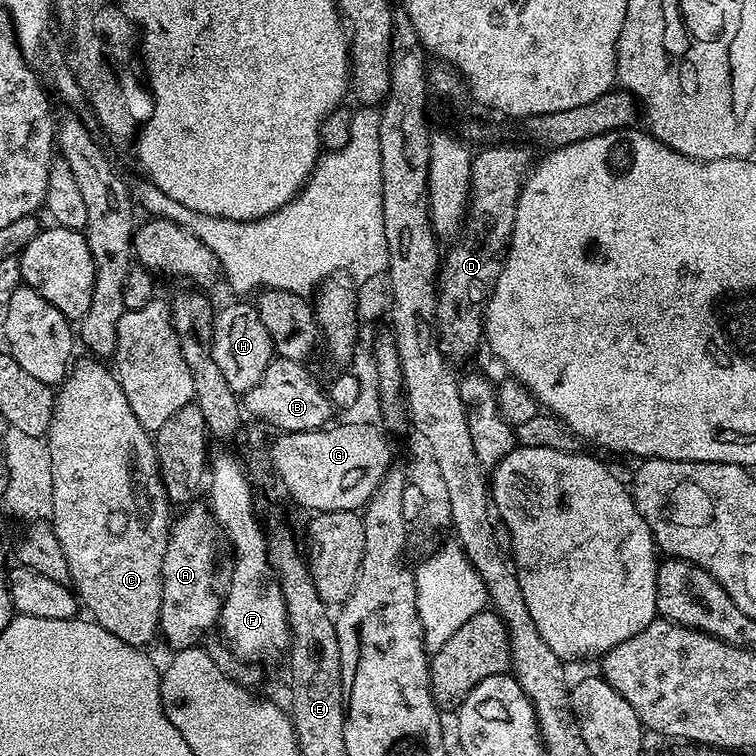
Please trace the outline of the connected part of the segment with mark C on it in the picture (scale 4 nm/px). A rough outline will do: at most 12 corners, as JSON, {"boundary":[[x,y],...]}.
{"boundary":[[77,359],[46,437],[87,615],[158,636],[174,508],[115,371]]}

